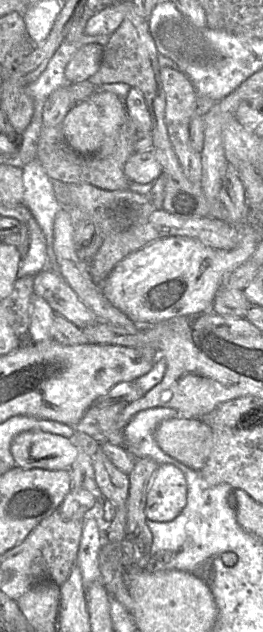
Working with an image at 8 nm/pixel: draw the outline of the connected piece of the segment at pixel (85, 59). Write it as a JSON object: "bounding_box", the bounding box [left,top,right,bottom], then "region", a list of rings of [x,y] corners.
{"bounding_box":[65,43,103,83],"region":[[[91,43],[82,46],[67,64],[65,77],[70,83],[87,80],[98,70],[103,52],[103,47],[99,44]]]}

